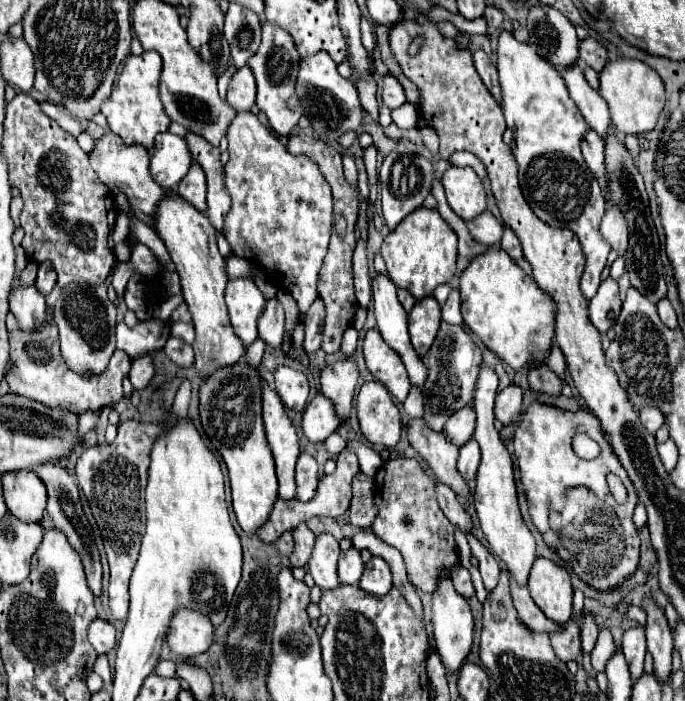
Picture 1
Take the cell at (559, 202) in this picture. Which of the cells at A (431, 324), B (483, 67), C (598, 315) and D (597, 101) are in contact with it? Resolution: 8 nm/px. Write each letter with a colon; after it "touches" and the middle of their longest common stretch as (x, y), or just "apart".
A: apart
B: touches (498, 79)
C: touches (596, 292)
D: touches (572, 100)

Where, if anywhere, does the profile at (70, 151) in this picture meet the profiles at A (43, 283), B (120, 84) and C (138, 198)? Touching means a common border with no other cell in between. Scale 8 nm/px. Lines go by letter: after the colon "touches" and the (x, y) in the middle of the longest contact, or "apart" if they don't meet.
A: touches (52, 267)
B: apart
C: touches (97, 175)

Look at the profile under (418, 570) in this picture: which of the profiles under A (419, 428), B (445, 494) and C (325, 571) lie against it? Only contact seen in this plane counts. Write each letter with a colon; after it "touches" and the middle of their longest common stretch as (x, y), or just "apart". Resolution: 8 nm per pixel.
A: touches (430, 473)
B: touches (440, 506)
C: apart

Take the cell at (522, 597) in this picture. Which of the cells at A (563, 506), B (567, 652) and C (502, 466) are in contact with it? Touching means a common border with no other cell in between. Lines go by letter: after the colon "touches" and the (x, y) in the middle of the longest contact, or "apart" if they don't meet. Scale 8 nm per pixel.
A: apart
B: touches (557, 631)
C: touches (516, 584)

